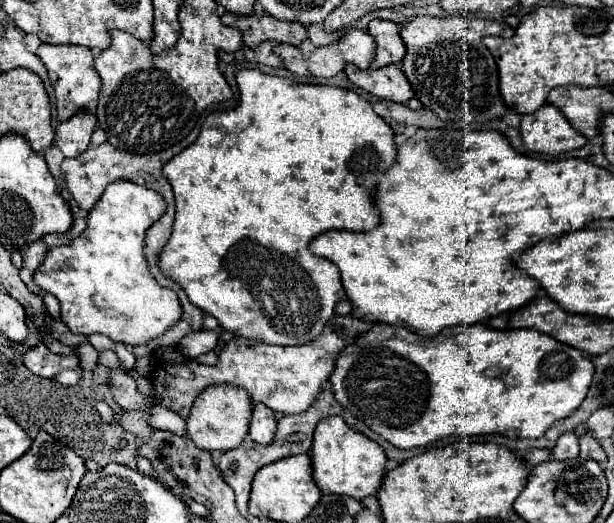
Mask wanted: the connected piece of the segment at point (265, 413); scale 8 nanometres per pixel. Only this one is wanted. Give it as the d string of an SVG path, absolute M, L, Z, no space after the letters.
M254 403L252 419L250 419L250 439L256 443L270 443L276 433L274 425L274 411L268 409L264 403Z

